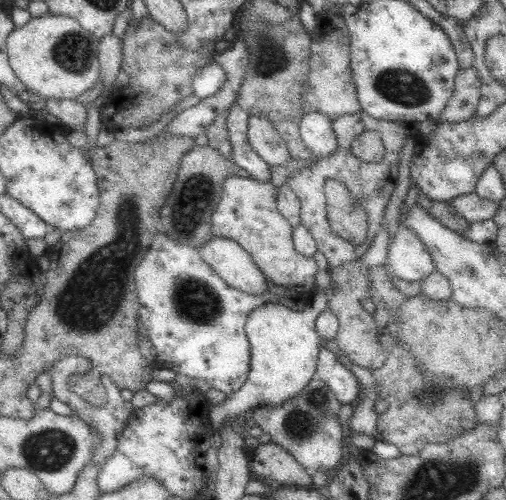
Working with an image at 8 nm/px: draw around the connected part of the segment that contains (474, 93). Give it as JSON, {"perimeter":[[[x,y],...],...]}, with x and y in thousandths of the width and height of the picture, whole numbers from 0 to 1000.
{"perimeter":[[[929,132],[921,138],[905,138],[897,154],[893,190],[885,198],[881,212],[870,222],[870,230],[860,236],[862,246],[905,244],[925,240],[937,228],[945,196],[949,196],[949,176],[945,174],[943,140]]]}

